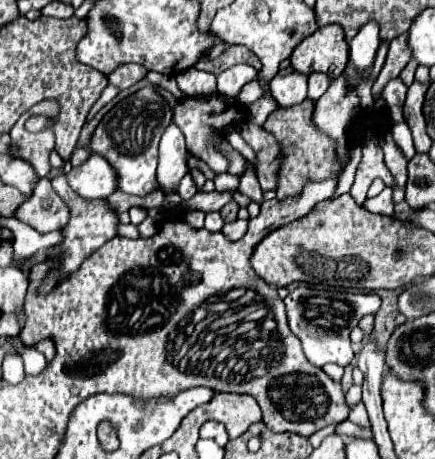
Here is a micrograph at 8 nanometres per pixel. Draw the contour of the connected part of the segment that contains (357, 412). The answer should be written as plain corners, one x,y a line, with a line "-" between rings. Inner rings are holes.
359,401
357,405
353,405
353,407
351,407
349,419
351,419
353,423
357,423
359,427
371,429
371,421
369,421
369,415
367,415
367,409
365,409
365,403
363,403
363,401

